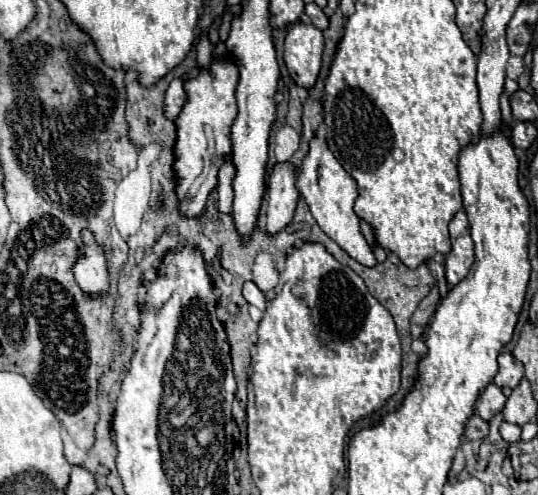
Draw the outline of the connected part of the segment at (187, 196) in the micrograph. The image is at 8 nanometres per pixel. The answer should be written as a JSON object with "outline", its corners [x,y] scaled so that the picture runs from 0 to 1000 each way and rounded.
{"outline":[[[396,121],[385,141],[370,141],[362,158],[344,170],[348,210],[329,251],[325,291],[325,360],[329,396],[336,404],[336,428],[344,436],[374,436],[388,388],[403,376],[403,347],[414,331],[414,315],[429,307],[429,251],[437,242],[437,174],[444,166],[444,141],[433,125]]]}

